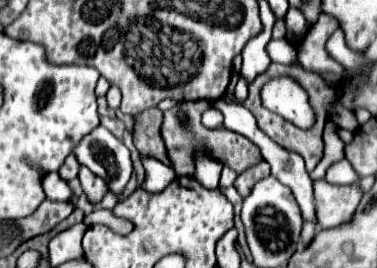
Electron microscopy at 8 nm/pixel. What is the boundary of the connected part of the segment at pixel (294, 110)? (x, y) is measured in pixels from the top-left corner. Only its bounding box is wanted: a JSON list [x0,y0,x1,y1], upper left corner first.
[261,76,315,128]

